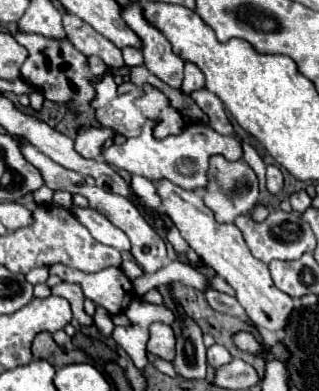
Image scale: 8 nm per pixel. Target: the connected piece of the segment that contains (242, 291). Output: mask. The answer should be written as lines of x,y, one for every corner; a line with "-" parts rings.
155,181
155,187
163,199
163,205
159,207
163,213
167,213
177,229
181,231
183,239
191,245
191,249
219,275
223,277
237,293
237,301
247,311
249,319
259,329
269,331
281,331
285,327
285,317
293,311
293,299
285,293
281,293
269,275
269,269
263,261
255,259
245,245
245,239
241,237
241,231
235,225
219,223
215,221
213,211
203,203
203,197
197,191
185,191
171,181

